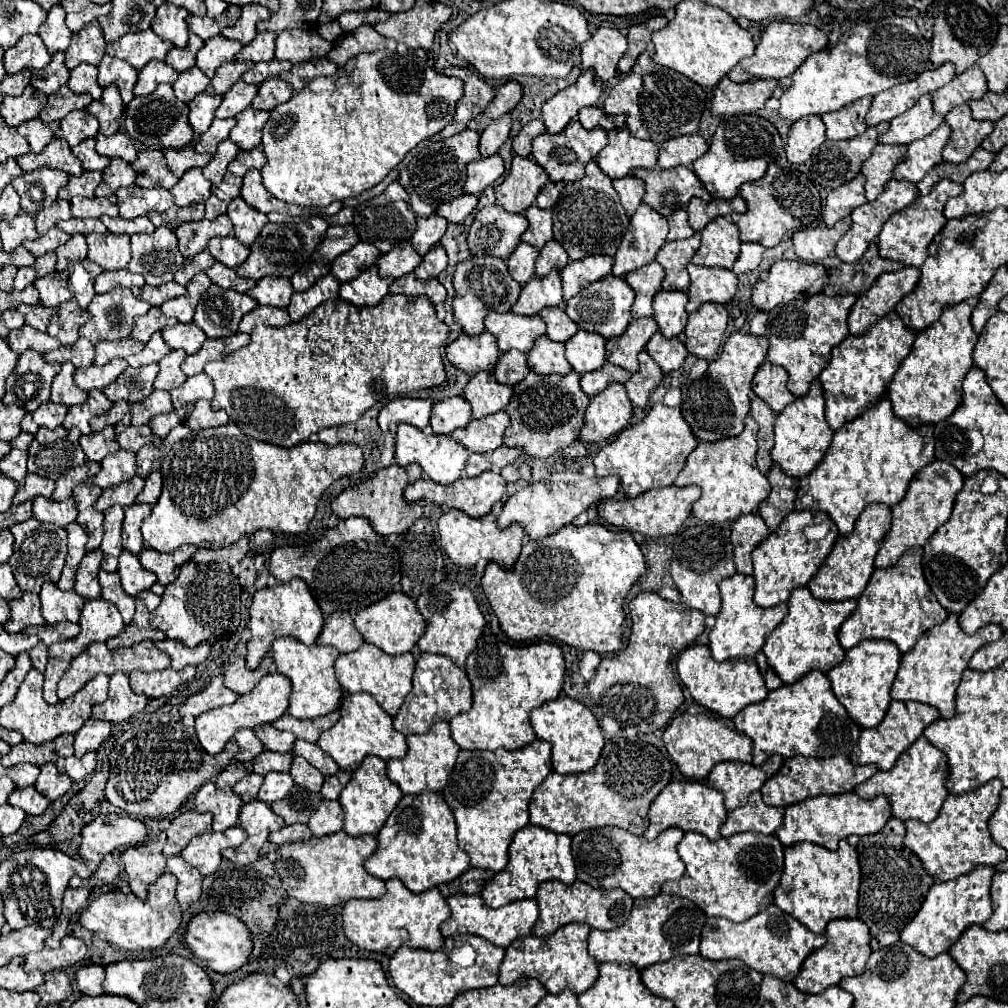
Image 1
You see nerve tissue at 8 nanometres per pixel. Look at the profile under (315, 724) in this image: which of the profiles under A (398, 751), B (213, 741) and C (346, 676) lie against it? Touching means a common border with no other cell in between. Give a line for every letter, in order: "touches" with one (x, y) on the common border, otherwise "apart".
A: touches (331, 727)
B: touches (279, 717)
C: apart

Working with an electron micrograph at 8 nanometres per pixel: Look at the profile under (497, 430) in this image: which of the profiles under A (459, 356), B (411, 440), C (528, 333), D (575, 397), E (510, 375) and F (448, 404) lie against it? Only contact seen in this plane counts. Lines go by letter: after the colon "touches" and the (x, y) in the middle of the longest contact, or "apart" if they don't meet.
A: apart
B: touches (460, 443)
C: apart
D: touches (507, 427)
E: apart
F: touches (461, 427)

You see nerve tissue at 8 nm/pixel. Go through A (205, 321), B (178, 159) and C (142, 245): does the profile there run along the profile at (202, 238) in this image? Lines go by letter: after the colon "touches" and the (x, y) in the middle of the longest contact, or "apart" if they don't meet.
A: apart
B: apart
C: touches (178, 246)

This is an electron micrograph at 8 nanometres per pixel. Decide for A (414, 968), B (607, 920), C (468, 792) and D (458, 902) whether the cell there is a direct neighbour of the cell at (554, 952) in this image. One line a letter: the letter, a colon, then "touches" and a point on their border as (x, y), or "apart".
A: touches (499, 965)
B: touches (560, 927)
C: apart
D: touches (516, 939)

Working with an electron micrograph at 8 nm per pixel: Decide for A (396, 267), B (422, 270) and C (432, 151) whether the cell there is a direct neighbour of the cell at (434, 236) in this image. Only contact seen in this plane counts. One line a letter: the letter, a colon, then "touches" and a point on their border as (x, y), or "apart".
A: touches (415, 249)
B: touches (430, 249)
C: touches (428, 216)

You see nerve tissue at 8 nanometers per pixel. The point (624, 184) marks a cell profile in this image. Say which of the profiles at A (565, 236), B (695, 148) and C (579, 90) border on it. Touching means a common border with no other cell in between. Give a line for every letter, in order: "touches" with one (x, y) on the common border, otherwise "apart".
A: touches (619, 198)
B: apart
C: apart

